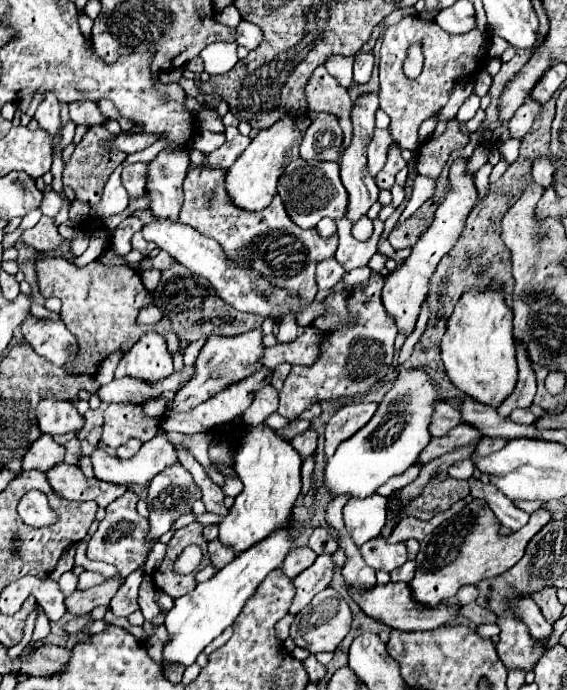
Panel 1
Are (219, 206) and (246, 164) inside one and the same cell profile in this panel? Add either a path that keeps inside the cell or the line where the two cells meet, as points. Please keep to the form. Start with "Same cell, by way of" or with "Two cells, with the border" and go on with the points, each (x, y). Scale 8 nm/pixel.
Two cells, with the border (225, 171), (227, 195), (230, 197), (231, 203), (243, 211), (254, 213), (264, 210), (264, 208), (267, 208), (272, 203), (277, 193)

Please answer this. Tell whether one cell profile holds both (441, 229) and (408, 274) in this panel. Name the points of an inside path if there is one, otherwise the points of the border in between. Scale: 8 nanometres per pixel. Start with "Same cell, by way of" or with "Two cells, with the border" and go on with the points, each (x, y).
Same cell, by way of (424, 253)

